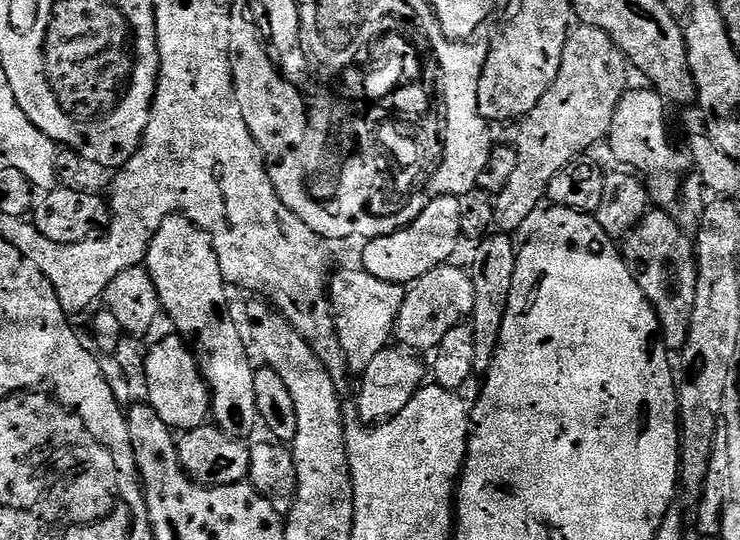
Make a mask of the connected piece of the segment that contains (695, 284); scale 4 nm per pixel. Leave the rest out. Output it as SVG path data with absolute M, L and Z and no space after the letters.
M664 212L660 216L660 224L664 227L664 232L660 232L656 236L656 240L648 240L647 223L641 222L630 235L627 237L628 252L626 248L626 256L629 261L640 263L640 268L636 272L636 280L640 283L640 288L644 291L648 301L652 303L652 307L656 309L656 314L660 318L663 335L670 336L674 340L689 339L692 331L694 313L698 307L696 295L701 295L702 284L698 279L698 255L694 247L694 240L691 235L671 216L670 213Z

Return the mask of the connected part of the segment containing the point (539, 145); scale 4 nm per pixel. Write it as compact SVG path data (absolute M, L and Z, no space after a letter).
M581 23L571 29L558 78L533 110L530 123L536 133L524 140L520 165L498 196L498 216L512 228L520 228L545 199L552 179L577 163L587 148L607 137L613 128L616 107L630 88L630 64L620 47L602 30Z

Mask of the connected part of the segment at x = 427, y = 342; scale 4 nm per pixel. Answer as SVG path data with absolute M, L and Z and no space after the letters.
M441 266L428 272L407 293L404 309L396 319L395 335L405 349L424 354L427 348L439 349L441 342L452 330L465 323L476 310L476 282L460 268Z

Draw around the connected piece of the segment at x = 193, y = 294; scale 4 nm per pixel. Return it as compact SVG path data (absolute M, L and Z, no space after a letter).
M179 214L167 216L148 248L146 267L158 290L163 315L169 316L173 326L177 328L173 329L181 337L186 338L189 345L194 346L196 358L200 362L200 370L204 374L204 379L208 381L212 394L212 412L215 423L228 436L248 438L248 435L255 430L256 424L258 428L261 423L254 388L256 368L251 358L248 357L249 345L246 343L245 333L230 307L230 299L228 300L230 288L222 274L222 266L218 262L218 254L214 250L212 239L198 225L191 224L186 216Z

